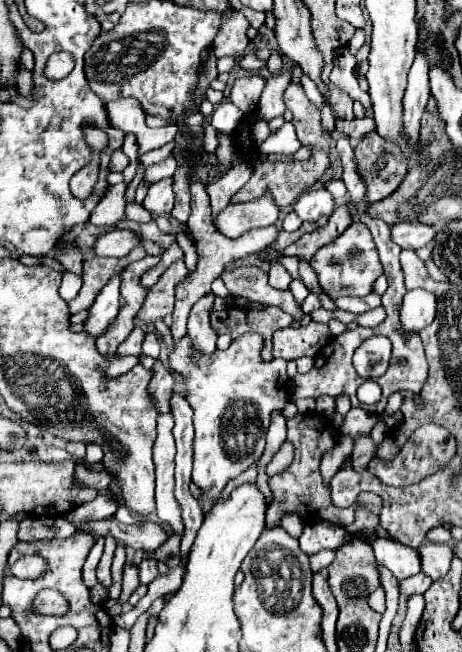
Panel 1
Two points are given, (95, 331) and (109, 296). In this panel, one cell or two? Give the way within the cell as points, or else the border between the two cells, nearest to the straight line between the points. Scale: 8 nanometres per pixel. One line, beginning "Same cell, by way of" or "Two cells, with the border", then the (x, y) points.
Same cell, by way of (101, 312)

